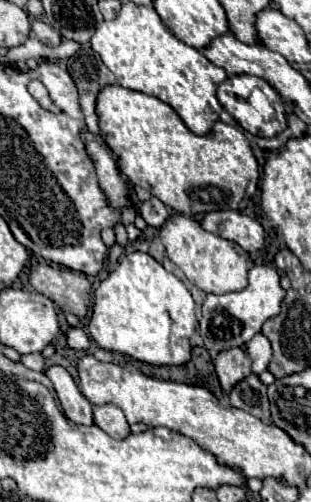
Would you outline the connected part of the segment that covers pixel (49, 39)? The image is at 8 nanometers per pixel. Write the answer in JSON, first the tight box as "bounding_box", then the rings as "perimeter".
{"bounding_box":[31,18,61,46],"perimeter":[[[31,18],[31,30],[33,30],[33,34],[35,34],[41,42],[45,42],[45,44],[49,44],[49,46],[57,46],[57,44],[61,42],[59,32],[53,30],[53,28],[51,28],[49,24],[45,24],[45,22],[37,22],[37,20]]]}

